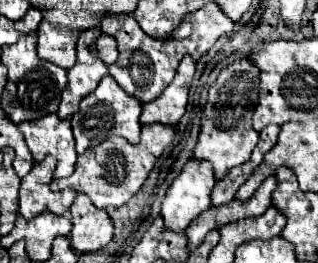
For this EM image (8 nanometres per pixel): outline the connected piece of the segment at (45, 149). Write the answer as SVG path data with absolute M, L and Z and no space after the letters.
M52 113L36 121L20 123L18 129L24 133L34 161L42 161L46 155L54 155L58 161L54 177L72 175L76 149L68 119L60 119L56 113Z

